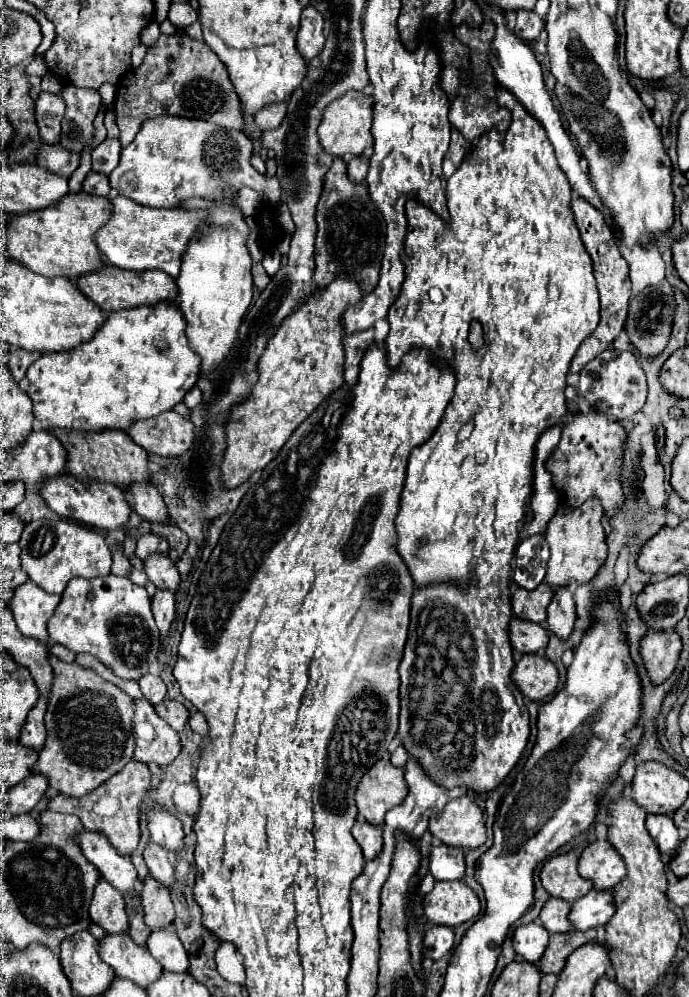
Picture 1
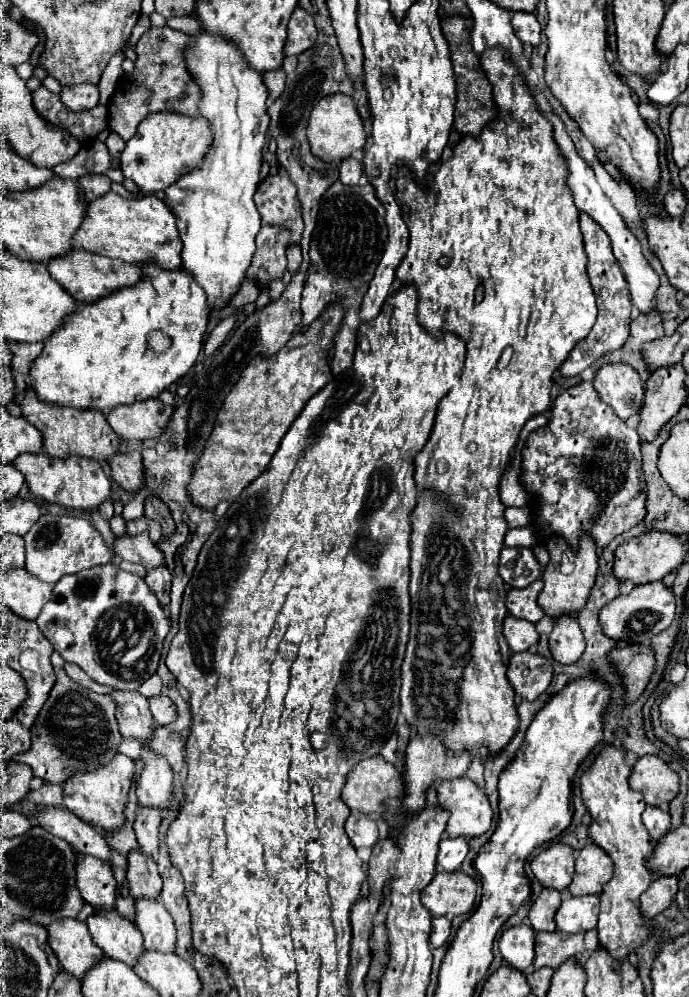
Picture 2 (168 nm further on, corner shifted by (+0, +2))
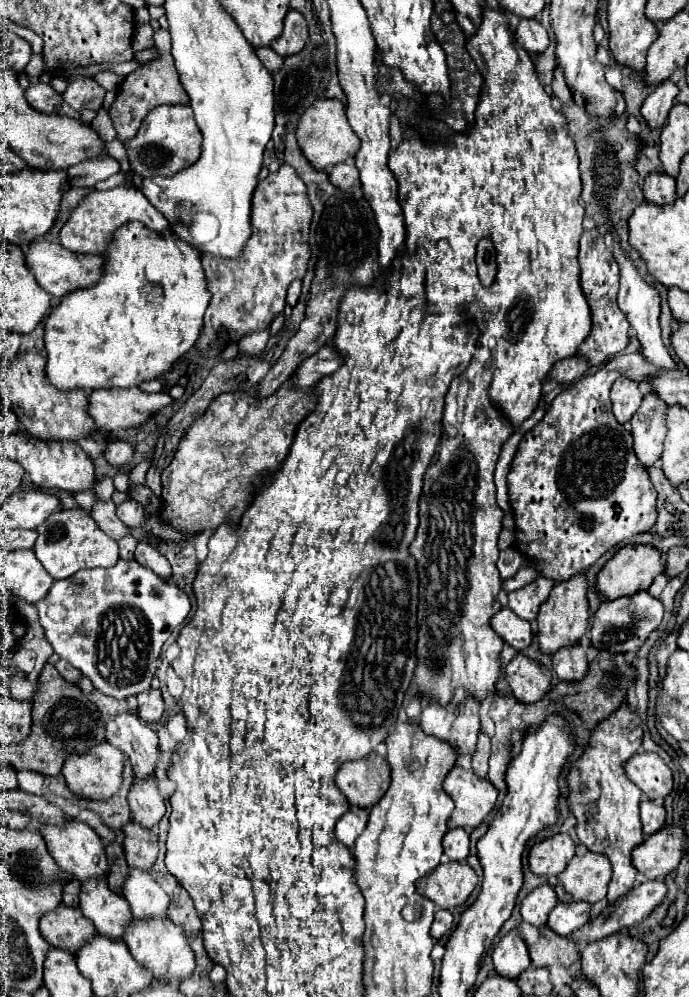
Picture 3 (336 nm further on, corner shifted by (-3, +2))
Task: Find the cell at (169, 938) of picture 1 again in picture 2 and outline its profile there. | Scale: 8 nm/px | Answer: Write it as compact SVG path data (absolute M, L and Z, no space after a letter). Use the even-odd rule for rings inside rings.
M161 898L135 900L135 926L141 930L147 950L159 950L159 952L175 950L173 918L165 910Z

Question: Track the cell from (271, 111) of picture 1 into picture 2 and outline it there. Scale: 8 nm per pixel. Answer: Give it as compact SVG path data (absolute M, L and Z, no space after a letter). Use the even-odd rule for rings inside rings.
M277 68L277 72L265 72L263 80L265 80L265 86L269 88L269 102L273 102L275 98L281 96L285 88L285 72L283 68Z

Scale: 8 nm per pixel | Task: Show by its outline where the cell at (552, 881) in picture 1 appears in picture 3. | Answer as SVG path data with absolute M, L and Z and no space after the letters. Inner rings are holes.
M556 834L552 838L546 838L544 842L530 848L528 864L530 870L538 876L546 876L554 880L564 872L568 862L574 856L576 844L568 834Z

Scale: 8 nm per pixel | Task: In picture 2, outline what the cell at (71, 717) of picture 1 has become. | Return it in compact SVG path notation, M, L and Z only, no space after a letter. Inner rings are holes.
M55 668L55 676L57 676L55 686L51 688L49 698L43 704L43 708L33 724L33 730L31 730L33 744L31 744L29 752L21 752L21 756L13 756L13 760L27 764L33 770L33 776L43 778L45 782L63 784L75 772L75 768L69 766L75 762L75 756L77 758L81 756L83 770L91 768L89 764L93 758L97 758L97 764L93 764L93 768L99 764L105 764L115 756L121 734L119 734L117 720L115 720L115 702L109 696L95 694L95 692L85 690L83 686L75 684L65 674L63 668Z

